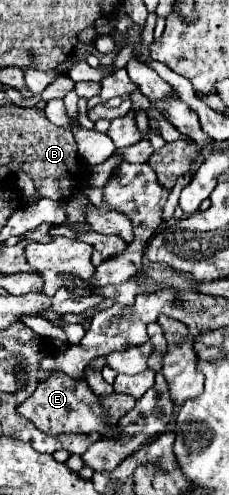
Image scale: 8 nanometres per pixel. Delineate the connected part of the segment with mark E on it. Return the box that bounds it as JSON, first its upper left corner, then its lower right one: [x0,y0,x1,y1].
[18,375,114,437]

